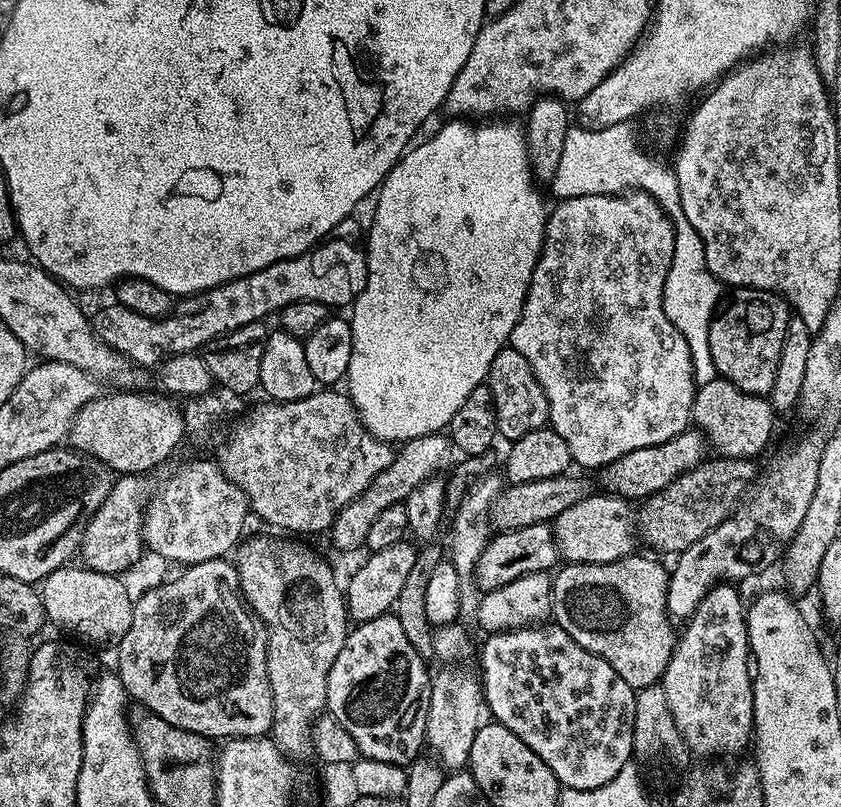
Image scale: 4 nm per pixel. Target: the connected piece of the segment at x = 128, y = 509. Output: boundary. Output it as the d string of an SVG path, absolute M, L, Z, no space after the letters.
M124 474L113 483L110 494L106 494L106 502L98 506L98 510L90 518L84 531L84 541L80 544L79 555L84 556L83 567L90 571L119 577L127 568L132 568L140 560L140 555L145 555L144 543L144 510L150 499L149 477L144 474Z

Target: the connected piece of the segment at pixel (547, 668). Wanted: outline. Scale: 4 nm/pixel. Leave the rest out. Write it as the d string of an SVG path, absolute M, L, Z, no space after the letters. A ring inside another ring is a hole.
M545 622L530 628L512 628L509 632L493 632L487 637L484 649L480 652L479 679L482 681L483 703L487 711L492 711L491 719L506 726L558 778L564 788L574 790L594 790L606 786L610 778L622 770L633 759L632 743L634 742L634 712L637 689L626 682L606 662L606 658L590 654L566 630L554 622Z

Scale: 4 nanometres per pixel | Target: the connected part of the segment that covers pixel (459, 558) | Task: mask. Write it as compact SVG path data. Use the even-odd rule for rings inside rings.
M485 474L475 480L468 488L468 493L464 495L459 510L454 513L452 522L452 552L450 548L450 559L454 570L458 570L460 579L460 615L465 621L475 621L482 595L480 587L474 579L478 558L482 558L482 552L486 550L488 541L493 535L494 528L490 523L492 508L499 500L502 491L502 480L499 475ZM500 480L501 484L500 484ZM468 619L468 620L467 620Z

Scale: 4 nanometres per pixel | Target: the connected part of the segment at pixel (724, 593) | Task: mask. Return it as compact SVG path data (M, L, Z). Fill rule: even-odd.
M721 582L702 598L698 610L683 625L676 649L664 671L663 686L670 712L691 755L698 758L728 758L744 747L749 747L754 736L752 718L752 681L750 653L748 650L748 618L745 601L740 601L740 592L735 583Z

